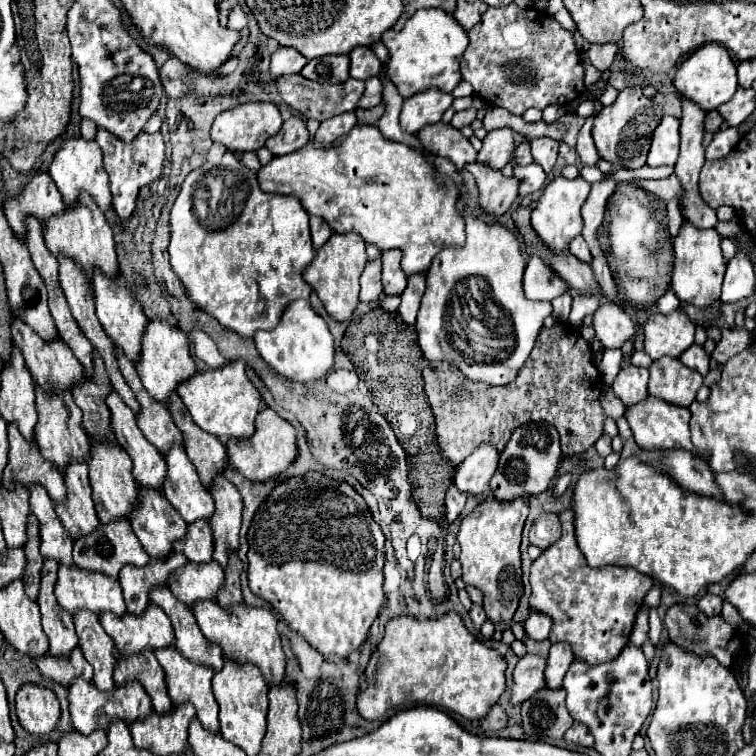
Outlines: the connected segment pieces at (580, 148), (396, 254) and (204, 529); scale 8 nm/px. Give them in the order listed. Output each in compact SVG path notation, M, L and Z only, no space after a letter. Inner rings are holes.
M588 116L586 124L578 132L576 152L578 152L584 166L596 166L596 162L598 162L598 152L596 152L594 140L592 140L592 122L594 122L594 116Z
M400 248L382 252L382 286L386 294L402 294L406 288L406 274L400 268L400 258Z
M198 522L194 526L188 526L186 540L182 540L174 550L184 554L186 560L190 562L196 562L196 564L210 562L214 552L214 538L212 538L210 524Z

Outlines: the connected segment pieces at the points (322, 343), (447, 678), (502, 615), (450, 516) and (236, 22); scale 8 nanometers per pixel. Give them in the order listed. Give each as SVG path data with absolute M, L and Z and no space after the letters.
M294 300L282 314L280 324L270 332L254 334L256 348L260 356L270 364L270 368L290 382L308 384L322 378L334 364L334 336L328 330L324 318L320 318L308 300Z
M456 612L440 620L398 616L386 624L384 638L366 666L368 688L358 694L358 712L364 720L378 720L390 708L420 704L456 712L466 720L480 720L504 694L506 668L506 660L476 640Z
M488 498L480 502L468 516L462 518L460 530L458 530L458 544L462 548L460 552L460 564L462 564L462 580L466 584L472 584L482 590L484 594L484 610L488 620L494 624L510 624L516 608L518 608L518 596L522 596L522 566L520 566L520 540L522 540L522 528L528 516L528 504L524 498L514 498L510 502L500 502L496 498Z
M452 484L452 486L448 488L448 494L446 494L446 520L448 520L448 522L454 522L454 520L460 516L462 508L464 508L464 504L466 504L466 498L468 498L468 494L460 492L460 490L456 488L456 484Z
M236 6L236 8L230 12L228 28L230 28L230 30L242 30L244 26L246 26L246 14L244 14L242 6Z

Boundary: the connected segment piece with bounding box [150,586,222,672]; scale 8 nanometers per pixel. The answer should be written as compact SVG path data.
M162 586L162 590L154 590L154 594L150 594L150 600L170 618L176 634L174 646L178 652L182 652L184 658L200 666L208 666L214 672L222 670L222 650L218 650L218 646L210 646L210 642L202 638L194 614L170 594L168 586Z

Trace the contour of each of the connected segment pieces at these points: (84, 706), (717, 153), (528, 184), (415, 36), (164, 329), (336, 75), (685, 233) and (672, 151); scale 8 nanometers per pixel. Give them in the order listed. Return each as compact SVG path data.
M78 680L78 682L74 682L70 686L68 700L70 700L72 726L74 726L74 730L78 730L84 736L90 736L96 730L104 730L106 732L114 718L126 722L126 726L132 726L136 720L144 720L144 718L148 718L152 714L150 696L142 690L142 686L138 686L138 682L134 682L134 686L114 688L110 694L102 694L94 684Z
M726 128L726 130L718 130L714 134L714 140L710 142L710 146L706 148L706 160L716 162L726 158L726 154L730 154L734 150L734 146L740 142L740 134L738 128Z
M512 152L510 162L514 164L514 176L520 180L520 196L528 196L528 194L532 194L544 186L546 174L544 174L542 166L538 166L538 164L520 166L514 160L514 152Z
M416 10L416 14L406 20L406 26L400 32L388 30L382 34L382 42L390 52L390 62L386 66L388 76L396 84L402 98L410 98L416 92L426 92L430 88L450 94L462 80L460 60L468 48L466 30L456 22L452 14L444 10Z
M150 322L146 338L142 340L142 366L138 366L138 374L148 394L168 408L170 394L178 392L178 386L196 374L196 366L188 350L188 334L168 322Z
M322 56L310 60L300 74L314 82L342 84L350 78L348 68L350 68L350 56Z
M684 222L678 236L674 238L674 270L672 270L672 288L682 302L704 308L720 298L720 286L726 272L726 262L720 250L720 234L710 230L700 230L690 222Z
M664 116L654 130L650 152L648 152L648 166L676 166L678 160L678 146L680 146L680 120L674 116Z

